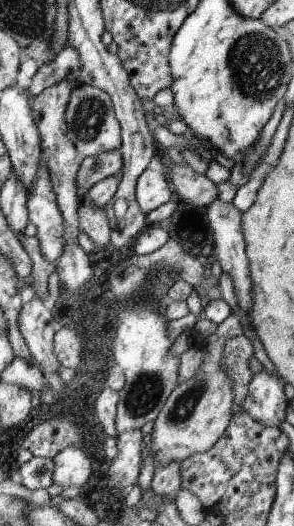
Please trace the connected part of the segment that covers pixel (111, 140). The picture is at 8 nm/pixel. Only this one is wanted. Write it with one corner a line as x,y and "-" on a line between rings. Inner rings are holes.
77,84
72,87
65,108
66,136
73,142
76,150
85,157
116,150
121,145
118,121
111,105
110,97
99,88
89,84

